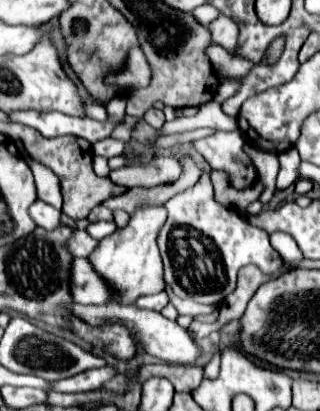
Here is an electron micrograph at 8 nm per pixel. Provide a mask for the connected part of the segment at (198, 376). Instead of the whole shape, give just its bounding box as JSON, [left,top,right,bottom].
[140,365,202,393]

